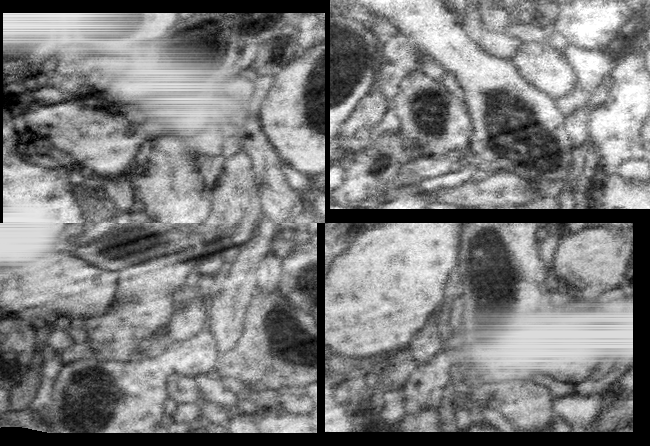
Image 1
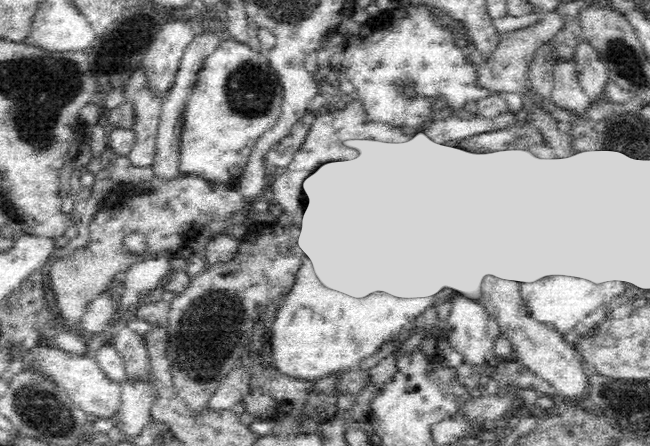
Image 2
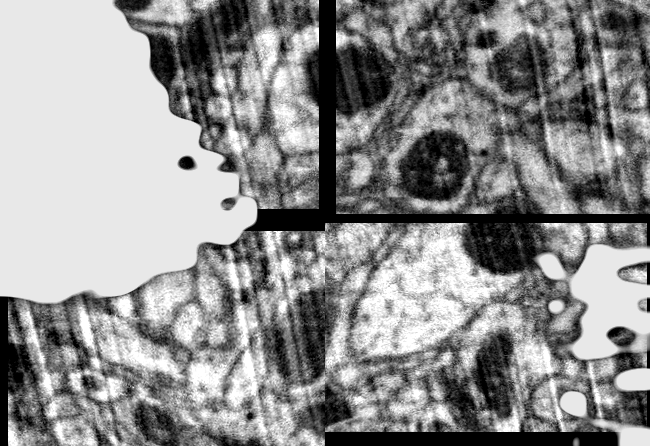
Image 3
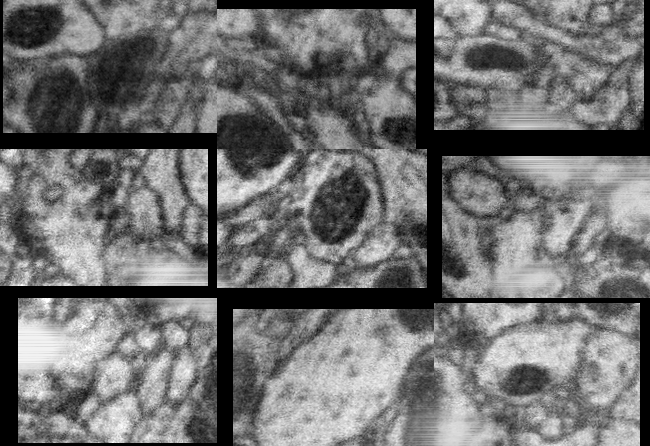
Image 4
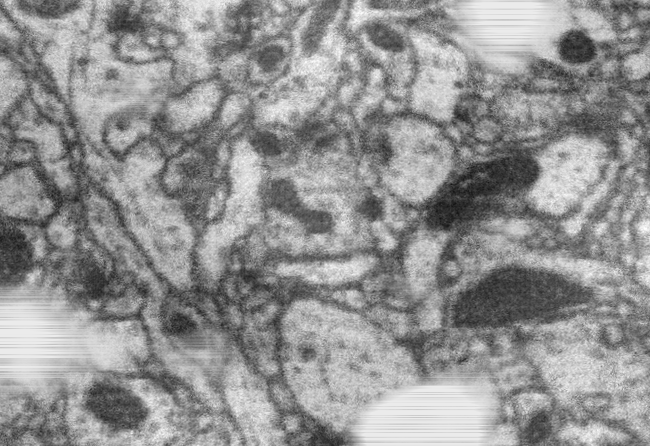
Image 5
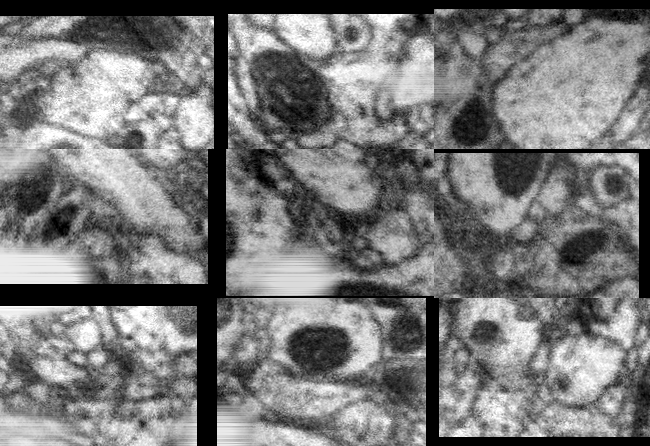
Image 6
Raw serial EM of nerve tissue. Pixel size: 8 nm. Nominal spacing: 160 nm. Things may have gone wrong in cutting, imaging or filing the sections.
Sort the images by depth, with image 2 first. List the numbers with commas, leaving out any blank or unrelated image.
2, 3, 4, 1, 6, 5

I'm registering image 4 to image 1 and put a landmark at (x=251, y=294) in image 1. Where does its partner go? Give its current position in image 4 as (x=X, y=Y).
(x=169, y=379)

